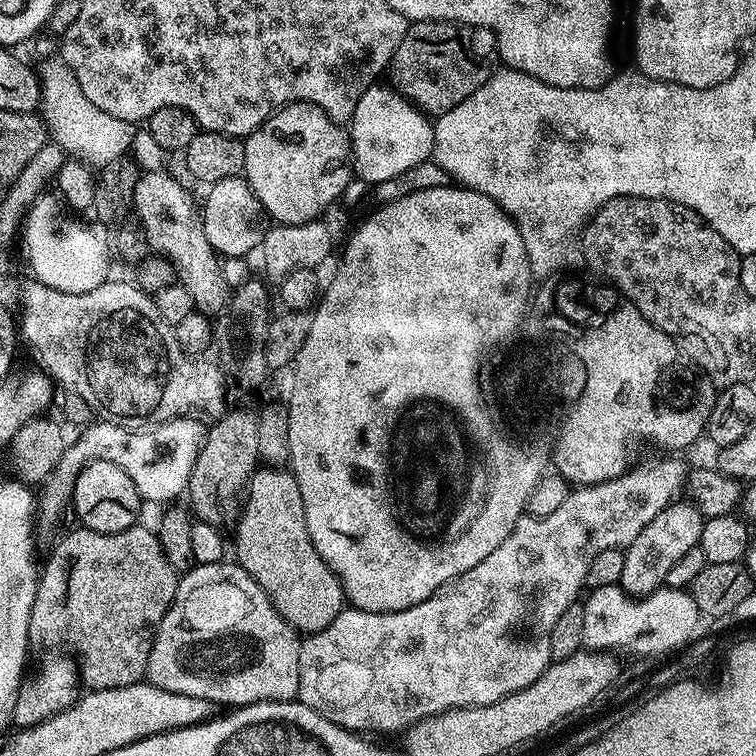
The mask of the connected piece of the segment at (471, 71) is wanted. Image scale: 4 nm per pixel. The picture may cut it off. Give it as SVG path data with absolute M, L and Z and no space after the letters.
M422 20L409 27L390 65L391 87L429 117L454 110L492 77L498 64L496 35L489 28L469 28L447 20Z

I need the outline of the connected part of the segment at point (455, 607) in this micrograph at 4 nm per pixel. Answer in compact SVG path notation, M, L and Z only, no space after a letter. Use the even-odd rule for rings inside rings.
M668 458L661 464L652 464L649 468L640 468L629 471L620 477L619 480L608 480L602 484L591 484L589 486L580 486L575 490L569 491L568 497L548 517L536 519L534 516L524 514L517 519L512 531L505 536L504 540L478 566L466 570L461 576L455 576L448 583L440 587L430 598L410 606L406 610L397 612L367 612L361 608L345 607L344 611L330 622L320 632L314 632L305 635L300 641L300 694L299 703L310 706L315 712L320 712L327 720L333 720L336 724L342 725L357 734L372 734L368 732L397 732L403 733L405 730L417 724L419 720L425 720L431 716L437 716L443 712L448 712L451 708L473 708L474 706L486 706L522 690L526 686L533 684L537 678L548 669L548 665L553 663L552 651L550 650L550 634L554 630L554 622L562 618L562 610L566 610L572 604L577 603L578 597L584 588L584 579L586 570L590 562L604 550L618 548L627 549L629 544L662 514L662 510L667 504L673 503L677 499L676 491L685 487L690 471L689 465L686 466L680 458Z

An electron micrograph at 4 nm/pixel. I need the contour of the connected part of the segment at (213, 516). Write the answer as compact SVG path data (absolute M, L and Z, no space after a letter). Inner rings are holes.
M250 410L227 411L208 429L208 434L197 454L186 491L191 515L202 524L223 525L226 512L247 487L260 459L258 454L258 424Z

